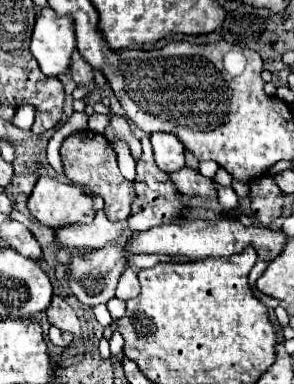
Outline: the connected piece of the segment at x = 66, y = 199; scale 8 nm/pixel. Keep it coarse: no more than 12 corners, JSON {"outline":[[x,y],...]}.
{"outline":[[39,178],[27,208],[49,228],[93,220],[75,184]]}

